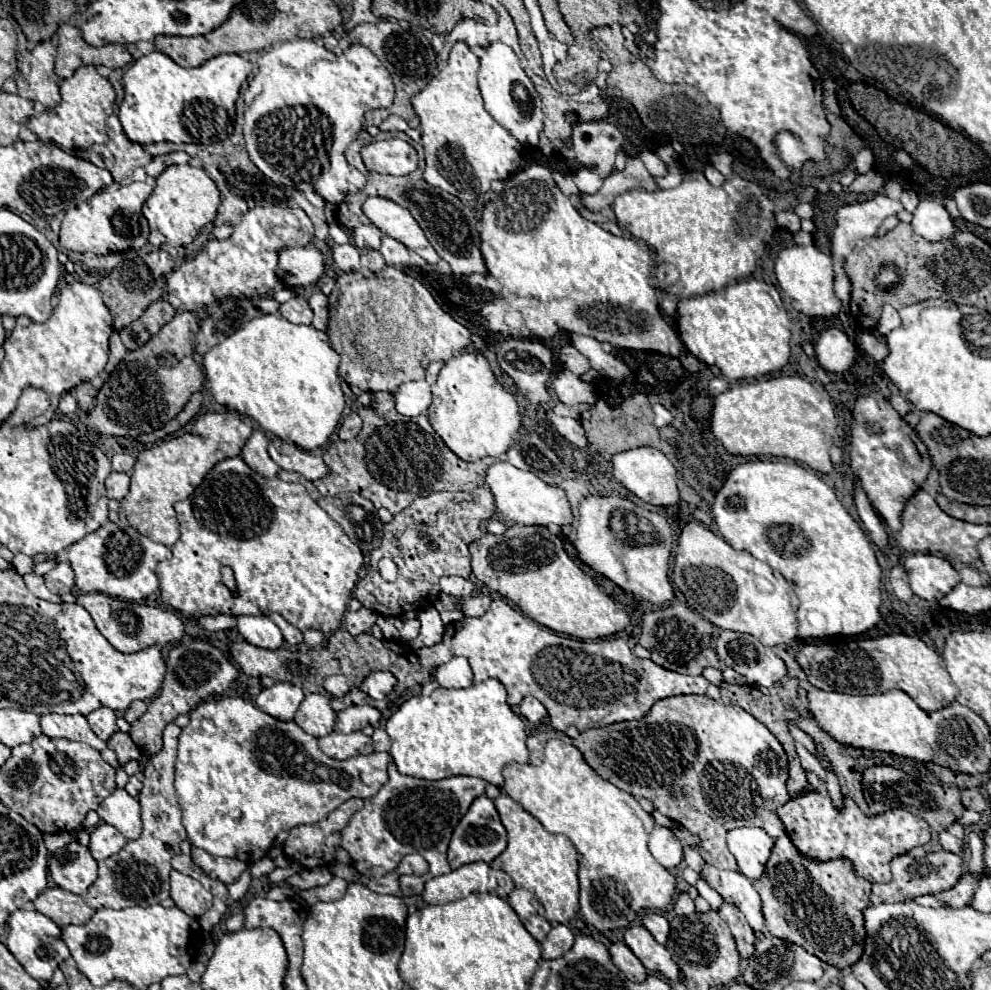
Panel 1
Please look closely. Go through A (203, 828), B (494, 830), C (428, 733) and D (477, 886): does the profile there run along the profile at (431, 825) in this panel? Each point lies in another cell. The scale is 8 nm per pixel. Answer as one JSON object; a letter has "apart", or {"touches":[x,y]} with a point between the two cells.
{"A":{"touches":[384,783]},"B":{"touches":[454,827]},"C":{"touches":[436,779]},"D":{"touches":[432,877]}}

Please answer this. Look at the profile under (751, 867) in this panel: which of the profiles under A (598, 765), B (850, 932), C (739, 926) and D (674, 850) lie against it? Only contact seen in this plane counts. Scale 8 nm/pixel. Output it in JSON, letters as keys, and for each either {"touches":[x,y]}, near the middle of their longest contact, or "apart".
{"A":{"touches":[743,826]},"B":{"touches":[766,862]},"C":"apart","D":"apart"}

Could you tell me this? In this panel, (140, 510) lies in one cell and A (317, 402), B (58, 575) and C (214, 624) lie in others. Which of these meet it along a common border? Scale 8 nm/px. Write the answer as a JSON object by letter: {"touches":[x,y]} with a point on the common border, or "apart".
{"A":{"touches":[243,414]},"B":"apart","C":"apart"}

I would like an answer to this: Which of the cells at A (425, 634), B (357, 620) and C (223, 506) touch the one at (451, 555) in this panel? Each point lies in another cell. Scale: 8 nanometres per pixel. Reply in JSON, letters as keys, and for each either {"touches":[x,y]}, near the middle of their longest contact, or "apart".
{"A":{"touches":[424,607]},"B":{"touches":[370,608]},"C":{"touches":[356,584]}}

